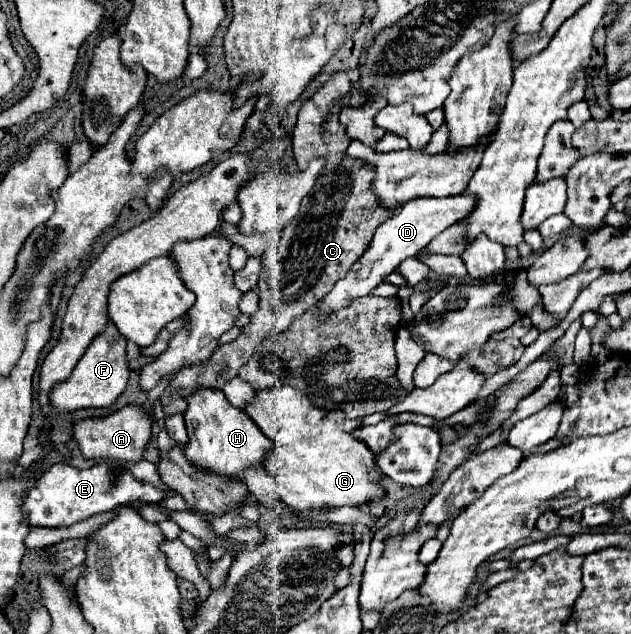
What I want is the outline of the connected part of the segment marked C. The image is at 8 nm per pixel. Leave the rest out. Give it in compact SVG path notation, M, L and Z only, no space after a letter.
M345 157L345 161L337 169L323 171L317 177L313 191L301 201L297 217L283 231L279 245L279 249L283 251L281 281L257 283L259 311L251 317L251 323L243 327L243 333L237 337L237 341L221 345L209 359L207 367L185 367L171 377L161 397L165 415L185 413L187 397L197 393L199 389L223 389L227 381L237 377L239 367L249 361L249 357L255 353L257 345L263 343L263 339L267 339L275 331L289 329L295 317L301 317L301 313L317 305L317 301L323 299L331 291L331 287L347 275L353 263L367 249L375 229L393 215L393 211L383 209L371 193L371 179L373 167L351 157Z

